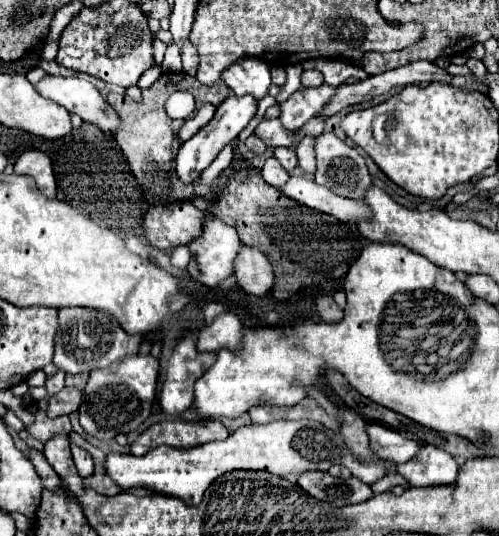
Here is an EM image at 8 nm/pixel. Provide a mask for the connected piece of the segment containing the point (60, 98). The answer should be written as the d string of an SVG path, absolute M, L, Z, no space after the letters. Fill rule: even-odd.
M45 76L35 84L35 90L65 106L71 114L79 114L85 122L97 124L103 132L115 132L119 126L117 112L103 100L99 90L77 76L63 78L63 76Z

